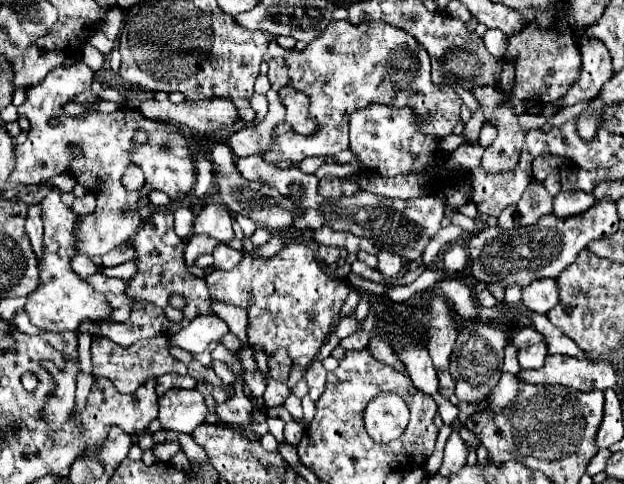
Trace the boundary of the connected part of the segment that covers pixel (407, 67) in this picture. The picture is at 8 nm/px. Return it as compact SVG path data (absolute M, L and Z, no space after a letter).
M348 20L332 22L332 28L326 28L320 34L320 40L308 44L300 54L270 60L268 80L274 90L292 86L308 94L310 116L318 124L318 130L312 136L282 134L270 140L262 158L276 168L286 168L290 162L298 162L306 156L322 158L348 150L350 114L370 104L410 108L423 120L420 131L438 138L452 134L452 128L460 122L462 100L452 88L440 90L432 84L428 52L414 36L384 22L362 22L356 26Z

